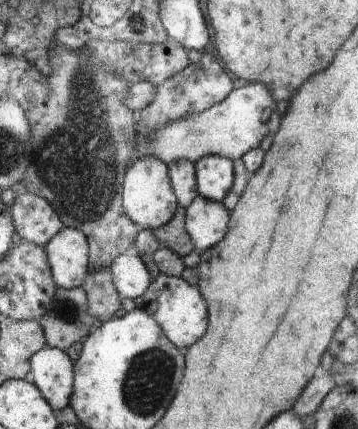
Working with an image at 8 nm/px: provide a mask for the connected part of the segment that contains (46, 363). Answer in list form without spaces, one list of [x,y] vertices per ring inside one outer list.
[[[47,346],[39,350],[30,362],[28,377],[42,392],[55,413],[69,404],[74,393],[74,361],[57,348]]]

